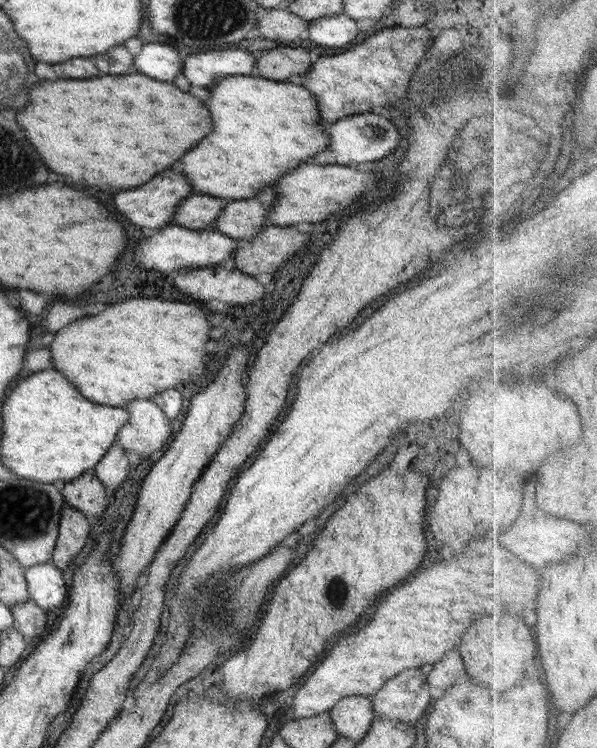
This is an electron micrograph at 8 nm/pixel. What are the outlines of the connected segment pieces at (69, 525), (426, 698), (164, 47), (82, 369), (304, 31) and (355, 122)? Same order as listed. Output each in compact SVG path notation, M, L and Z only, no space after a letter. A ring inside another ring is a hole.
M64 502L59 522L58 538L51 562L60 570L64 570L71 562L75 562L77 554L82 550L86 539L90 536L91 518L78 512L72 505Z
M420 668L406 669L371 697L375 718L414 724L432 702L430 688Z
M150 43L142 46L142 52L134 58L134 66L138 72L154 80L172 82L182 70L182 60L176 48L168 44Z
M130 298L116 306L108 306L108 310L102 310L96 316L86 316L68 324L56 332L48 350L52 354L54 368L60 370L84 398L118 408L125 407L130 400L151 399L154 394L174 388L180 382L186 384L198 376L207 378L204 372L207 372L208 366L204 366L202 358L206 356L204 344L210 338L208 332L210 326L206 314L194 304L166 302L158 298Z
M267 9L258 12L260 39L268 40L269 45L279 42L289 44L296 40L306 40L309 37L308 25L310 21L304 20L287 9Z
M372 112L341 118L336 122L322 120L328 132L329 146L322 154L310 158L308 164L338 164L348 166L350 162L374 162L389 155L399 145L400 134L396 126L385 116Z

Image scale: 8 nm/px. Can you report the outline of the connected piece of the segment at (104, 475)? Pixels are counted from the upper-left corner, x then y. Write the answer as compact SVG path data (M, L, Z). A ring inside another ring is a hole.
M116 440L102 460L93 468L96 476L107 486L108 490L120 486L130 473L128 451Z

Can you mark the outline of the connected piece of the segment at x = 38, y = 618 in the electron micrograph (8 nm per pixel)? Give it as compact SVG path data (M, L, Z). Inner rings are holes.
M32 599L11 606L10 610L14 616L13 627L29 641L44 632L48 620L47 612L36 605Z

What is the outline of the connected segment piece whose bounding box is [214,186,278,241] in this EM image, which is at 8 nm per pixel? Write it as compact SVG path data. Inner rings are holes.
M274 186L262 187L254 197L226 202L214 228L230 238L251 241L268 223L269 209L278 197Z

